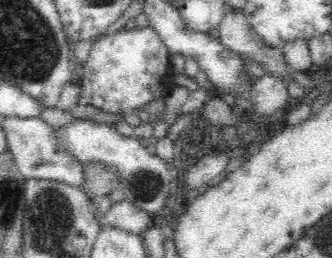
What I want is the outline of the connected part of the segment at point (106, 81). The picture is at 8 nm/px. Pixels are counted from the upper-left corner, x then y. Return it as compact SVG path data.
M151 26L147 27L129 31L121 30L118 27L96 39L85 60L78 104L90 104L109 114L123 116L133 112L138 115L145 109L143 106L152 100L165 98L173 79L172 68L169 65L170 54L157 32Z

